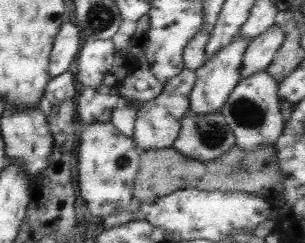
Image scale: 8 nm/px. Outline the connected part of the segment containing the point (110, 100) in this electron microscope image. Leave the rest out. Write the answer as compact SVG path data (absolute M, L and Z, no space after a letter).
M118 84L85 87L77 98L78 123L86 127L93 122L110 122L115 108L121 108L123 98L118 96Z

